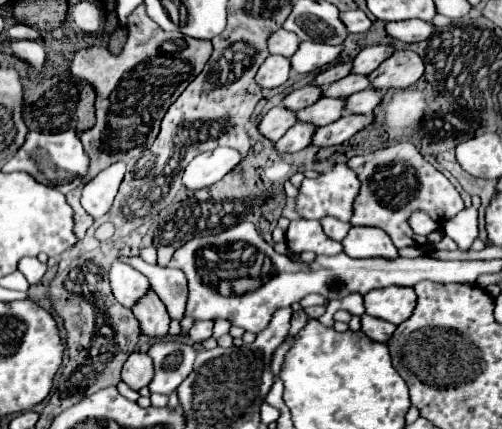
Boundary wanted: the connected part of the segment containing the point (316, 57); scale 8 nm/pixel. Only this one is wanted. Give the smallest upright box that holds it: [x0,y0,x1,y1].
[290,42,340,74]

